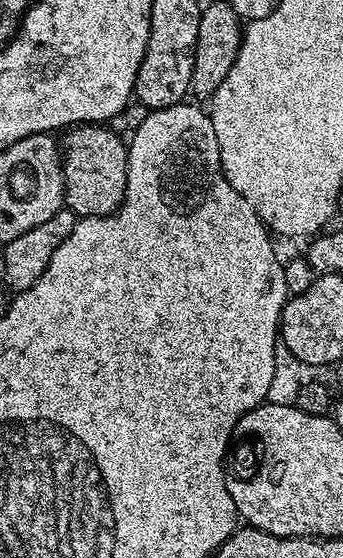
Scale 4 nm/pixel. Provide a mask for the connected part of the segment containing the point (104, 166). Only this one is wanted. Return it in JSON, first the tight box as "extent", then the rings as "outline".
{"extent":[59,123,127,217],"outline":[[[82,123],[72,126],[64,134],[59,152],[61,159],[61,182],[65,185],[64,208],[83,217],[105,217],[121,206],[121,198],[127,187],[126,142],[105,123]]]}

